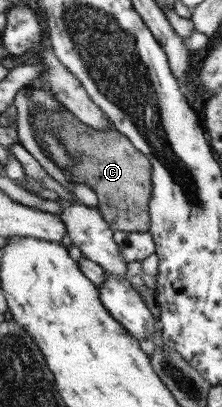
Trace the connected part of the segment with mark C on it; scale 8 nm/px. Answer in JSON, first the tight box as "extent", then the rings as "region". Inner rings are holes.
{"extent":[32,110,153,232],"region":[[[43,110],[36,111],[33,114],[32,125],[33,135],[36,131],[44,131],[44,129],[52,129],[58,127],[58,138],[66,150],[72,157],[76,164],[67,169],[61,169],[65,177],[69,177],[70,182],[84,183],[90,186],[91,190],[98,196],[98,210],[108,220],[109,225],[113,231],[128,231],[128,232],[144,232],[151,229],[150,216],[150,201],[153,197],[153,180],[152,180],[152,163],[151,160],[139,149],[136,145],[118,129],[109,128],[108,130],[100,130],[94,128],[92,125],[83,123],[73,112],[62,112],[55,110],[52,114],[46,114]]]}

